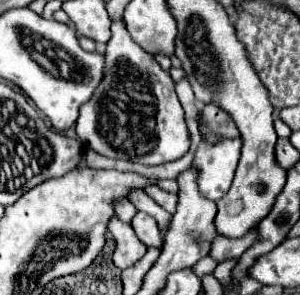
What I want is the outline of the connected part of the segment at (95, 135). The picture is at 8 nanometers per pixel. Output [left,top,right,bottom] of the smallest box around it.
[77,19,191,165]

